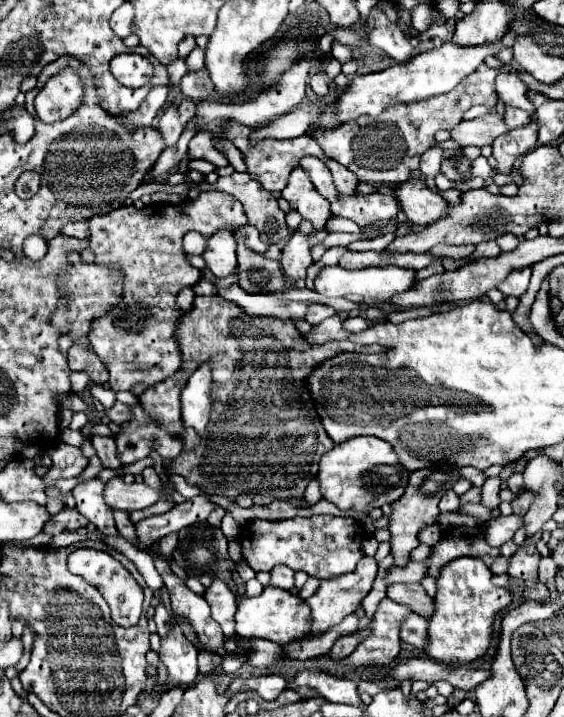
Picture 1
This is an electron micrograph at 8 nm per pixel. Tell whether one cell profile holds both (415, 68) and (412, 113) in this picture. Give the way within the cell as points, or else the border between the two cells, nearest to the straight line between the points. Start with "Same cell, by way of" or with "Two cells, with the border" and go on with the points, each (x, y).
Two cells, with the border (373, 117), (379, 116), (381, 112), (384, 112), (391, 106), (420, 102), (430, 97), (450, 92), (454, 88)

